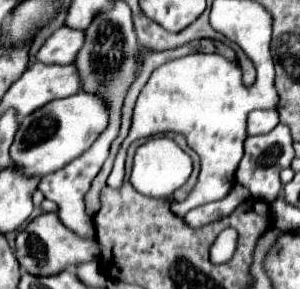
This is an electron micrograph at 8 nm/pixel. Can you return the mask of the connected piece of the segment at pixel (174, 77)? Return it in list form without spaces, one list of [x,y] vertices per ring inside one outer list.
[[[194,52],[184,58],[172,60],[156,68],[142,88],[128,136],[124,138],[118,156],[114,160],[114,168],[108,176],[110,188],[120,188],[124,180],[124,158],[126,148],[138,140],[150,136],[150,130],[174,130],[184,134],[188,146],[200,156],[202,168],[200,178],[188,198],[171,204],[174,214],[184,217],[184,214],[196,206],[222,200],[232,186],[236,184],[234,172],[244,154],[246,140],[246,118],[256,108],[276,108],[278,94],[274,94],[274,72],[260,72],[260,78],[250,88],[242,86],[242,70],[240,64],[228,62],[228,58],[220,54],[202,54]]]

